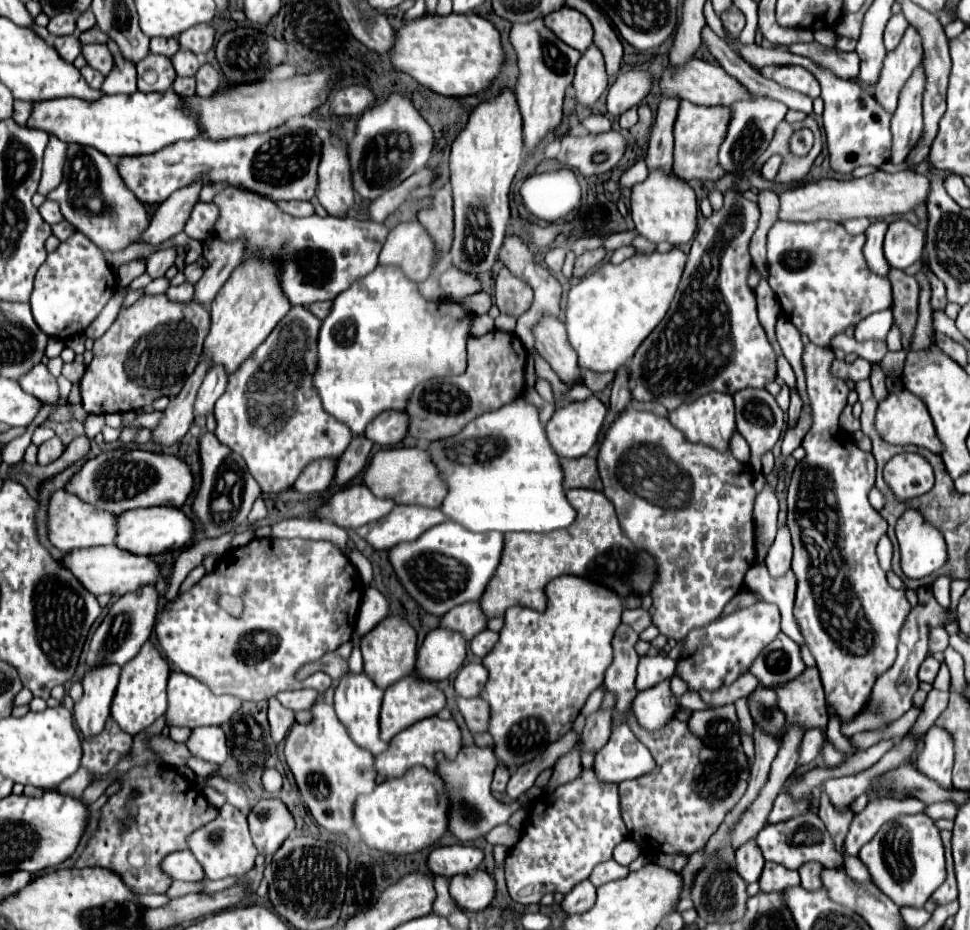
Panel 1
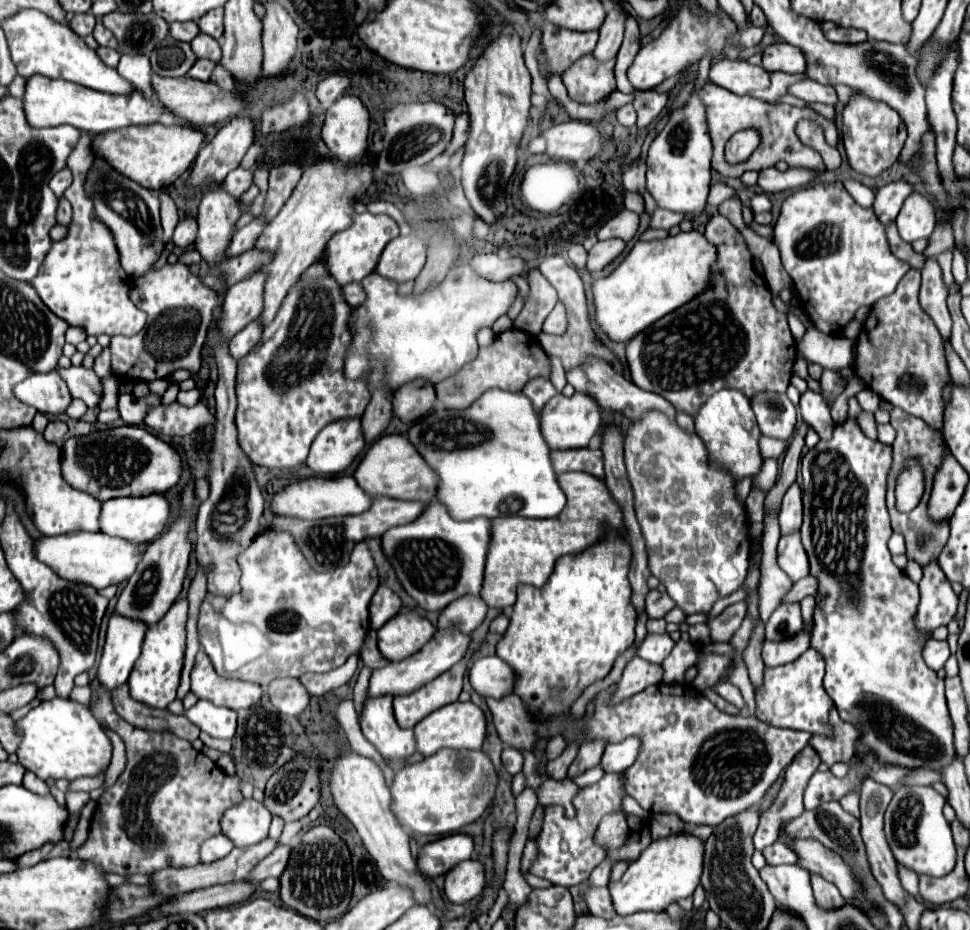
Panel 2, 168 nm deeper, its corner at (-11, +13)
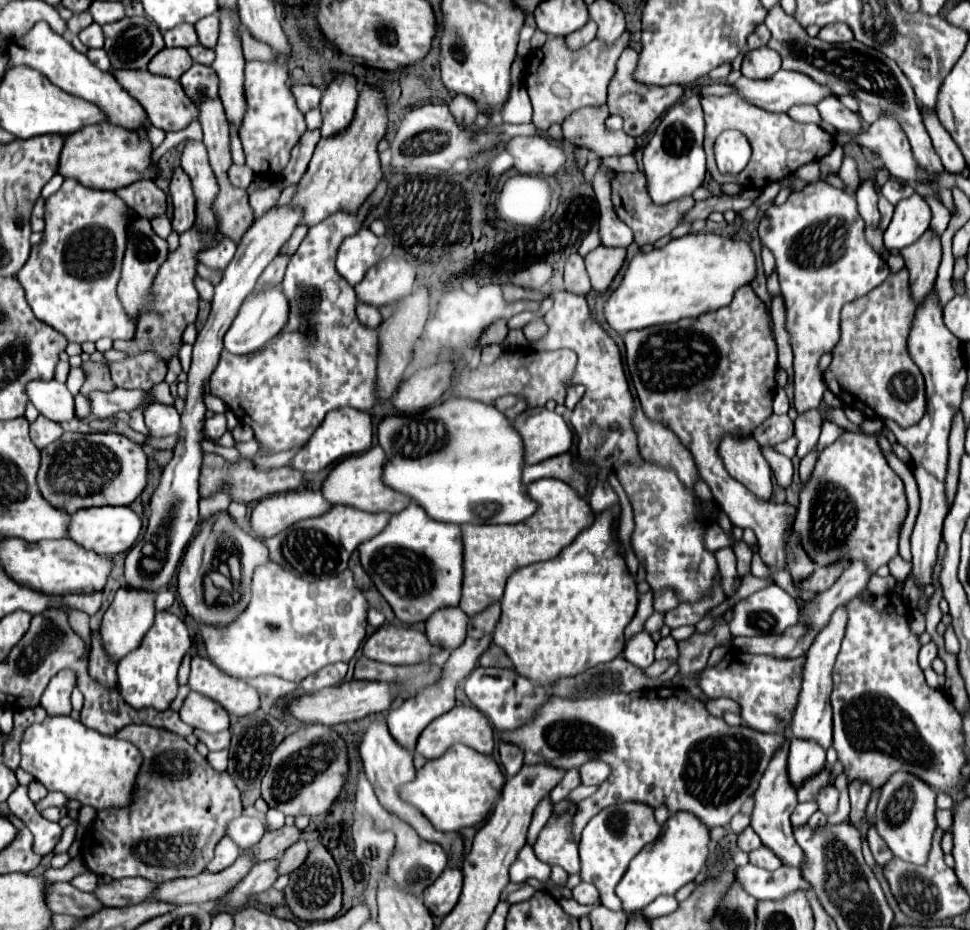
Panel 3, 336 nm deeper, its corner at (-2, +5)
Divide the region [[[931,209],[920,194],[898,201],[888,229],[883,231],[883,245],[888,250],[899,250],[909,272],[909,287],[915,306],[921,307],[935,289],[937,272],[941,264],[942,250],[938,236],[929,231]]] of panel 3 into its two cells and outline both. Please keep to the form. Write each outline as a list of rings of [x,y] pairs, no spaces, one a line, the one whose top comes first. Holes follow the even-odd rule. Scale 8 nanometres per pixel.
[[[920,194],[898,201],[888,229],[883,231],[884,247],[902,251],[929,231],[930,221],[930,206]]]
[[[931,231],[900,251],[909,272],[909,287],[915,306],[921,307],[935,289],[937,272],[941,264],[941,241]]]

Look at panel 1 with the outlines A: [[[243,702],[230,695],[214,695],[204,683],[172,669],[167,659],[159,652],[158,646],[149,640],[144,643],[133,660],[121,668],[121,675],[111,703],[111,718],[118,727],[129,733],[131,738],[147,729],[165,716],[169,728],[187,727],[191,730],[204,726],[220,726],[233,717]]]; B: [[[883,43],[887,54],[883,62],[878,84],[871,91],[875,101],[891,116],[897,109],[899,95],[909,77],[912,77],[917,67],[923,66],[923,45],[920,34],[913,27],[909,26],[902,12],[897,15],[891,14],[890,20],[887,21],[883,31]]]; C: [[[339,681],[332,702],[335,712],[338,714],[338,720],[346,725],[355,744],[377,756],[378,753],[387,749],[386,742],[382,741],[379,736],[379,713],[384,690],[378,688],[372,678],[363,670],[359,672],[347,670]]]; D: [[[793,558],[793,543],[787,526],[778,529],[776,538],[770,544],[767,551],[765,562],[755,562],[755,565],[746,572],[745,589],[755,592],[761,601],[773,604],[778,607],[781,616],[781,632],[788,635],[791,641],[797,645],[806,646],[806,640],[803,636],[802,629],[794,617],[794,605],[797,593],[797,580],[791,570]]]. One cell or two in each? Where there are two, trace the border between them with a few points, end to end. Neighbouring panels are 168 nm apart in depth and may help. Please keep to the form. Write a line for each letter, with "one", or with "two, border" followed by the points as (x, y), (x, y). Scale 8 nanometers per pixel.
A: two, border (172, 669), (168, 674), (166, 682), (165, 715)
B: two, border (908, 25), (899, 42), (887, 53)
C: one
D: two, border (765, 562), (766, 570), (774, 577), (782, 576), (791, 570)

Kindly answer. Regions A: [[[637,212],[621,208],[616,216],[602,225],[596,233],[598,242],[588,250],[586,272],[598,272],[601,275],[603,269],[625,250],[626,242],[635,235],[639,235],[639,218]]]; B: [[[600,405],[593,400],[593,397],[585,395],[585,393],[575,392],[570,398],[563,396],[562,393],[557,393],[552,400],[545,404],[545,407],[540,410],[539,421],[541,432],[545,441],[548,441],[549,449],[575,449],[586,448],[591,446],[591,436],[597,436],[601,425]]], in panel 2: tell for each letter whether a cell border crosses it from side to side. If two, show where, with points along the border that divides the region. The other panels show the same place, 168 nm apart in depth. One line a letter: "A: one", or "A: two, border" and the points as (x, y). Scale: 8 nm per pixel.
A: two, border (598, 241), (611, 237), (620, 237), (625, 242)
B: one

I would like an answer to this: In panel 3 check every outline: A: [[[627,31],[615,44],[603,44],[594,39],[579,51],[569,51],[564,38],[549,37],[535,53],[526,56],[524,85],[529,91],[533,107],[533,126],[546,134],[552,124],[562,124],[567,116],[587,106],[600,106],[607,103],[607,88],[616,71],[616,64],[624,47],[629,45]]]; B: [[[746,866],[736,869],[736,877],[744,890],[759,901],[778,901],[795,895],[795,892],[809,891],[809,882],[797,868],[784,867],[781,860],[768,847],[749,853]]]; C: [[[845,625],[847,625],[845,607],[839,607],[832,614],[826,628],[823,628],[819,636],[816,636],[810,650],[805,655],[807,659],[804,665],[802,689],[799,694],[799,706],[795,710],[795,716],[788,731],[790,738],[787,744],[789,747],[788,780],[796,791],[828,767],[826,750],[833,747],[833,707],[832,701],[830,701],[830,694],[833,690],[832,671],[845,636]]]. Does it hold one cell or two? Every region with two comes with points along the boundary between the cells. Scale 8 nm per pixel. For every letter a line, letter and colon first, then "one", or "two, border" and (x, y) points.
A: one
B: two, border (748, 863), (771, 870), (782, 865)
C: two, border (790, 737), (810, 739), (825, 751)

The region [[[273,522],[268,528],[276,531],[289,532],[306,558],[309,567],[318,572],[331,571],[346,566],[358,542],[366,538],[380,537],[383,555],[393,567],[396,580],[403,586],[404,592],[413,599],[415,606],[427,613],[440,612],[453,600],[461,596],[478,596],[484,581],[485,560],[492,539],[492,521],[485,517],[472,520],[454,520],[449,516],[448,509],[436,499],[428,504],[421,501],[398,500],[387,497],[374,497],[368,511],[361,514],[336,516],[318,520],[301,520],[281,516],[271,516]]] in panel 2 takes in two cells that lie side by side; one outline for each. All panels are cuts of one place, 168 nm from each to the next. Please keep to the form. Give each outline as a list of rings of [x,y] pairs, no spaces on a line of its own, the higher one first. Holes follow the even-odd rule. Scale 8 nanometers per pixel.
[[[374,497],[368,511],[361,514],[336,516],[318,520],[301,520],[281,516],[271,516],[268,528],[276,531],[289,532],[299,546],[301,553],[306,558],[309,567],[318,572],[331,571],[346,566],[358,542],[370,537],[381,537],[389,528],[413,523],[424,508],[426,503],[421,501],[398,500],[387,497]]]
[[[436,499],[427,504],[413,523],[389,528],[380,537],[383,555],[393,567],[396,580],[415,606],[427,613],[440,612],[461,596],[480,595],[491,539],[490,519],[454,520]]]

